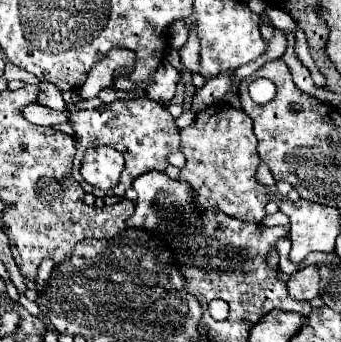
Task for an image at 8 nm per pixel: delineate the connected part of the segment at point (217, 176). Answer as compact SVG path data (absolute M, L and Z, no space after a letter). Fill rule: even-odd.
M217 102L195 118L195 124L181 130L181 152L187 158L185 168L181 168L181 180L185 180L197 196L197 206L217 208L233 218L245 218L247 222L261 222L265 218L265 204L269 202L265 186L255 180L255 170L259 166L257 138L253 134L253 122L243 110L235 110L227 102Z

